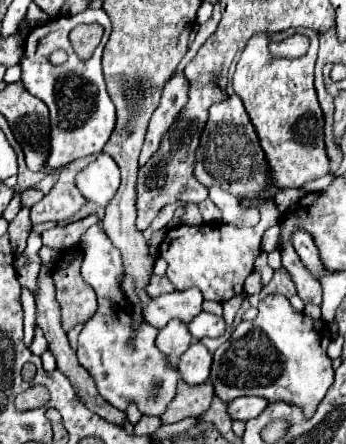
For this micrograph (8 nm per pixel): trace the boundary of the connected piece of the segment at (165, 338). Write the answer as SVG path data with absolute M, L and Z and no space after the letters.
M171 320L165 328L159 330L155 346L163 354L167 354L171 358L179 358L189 348L191 342L193 342L193 338L187 330L187 324L183 324L181 320Z

